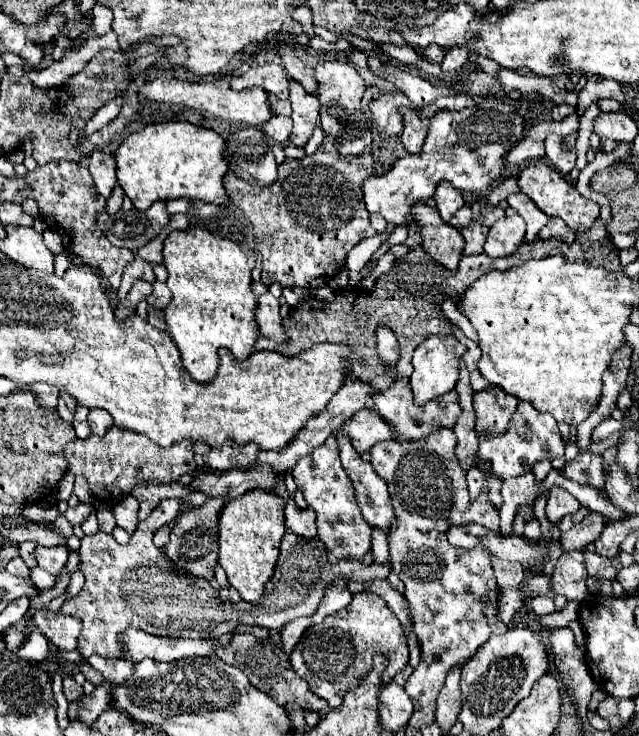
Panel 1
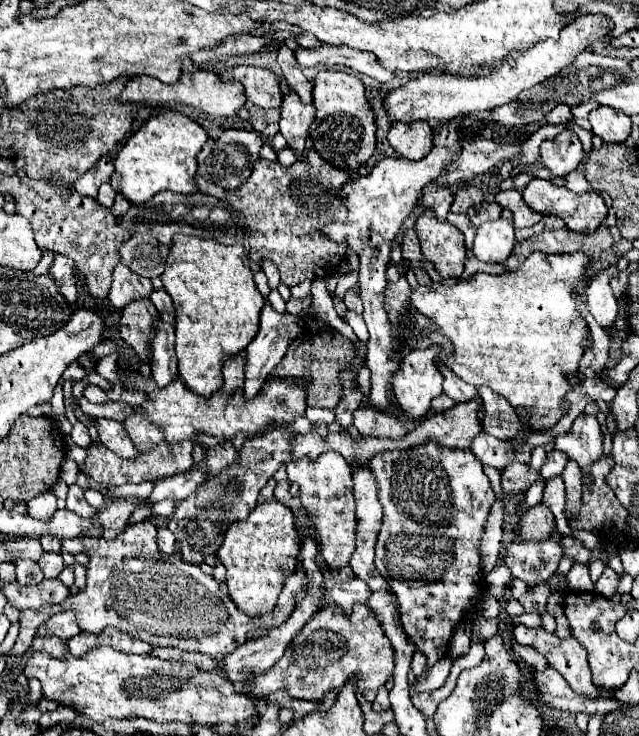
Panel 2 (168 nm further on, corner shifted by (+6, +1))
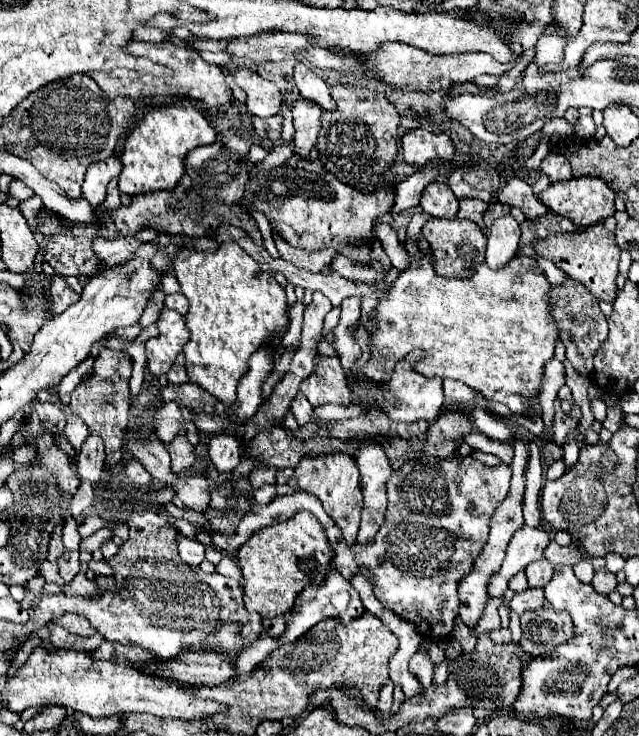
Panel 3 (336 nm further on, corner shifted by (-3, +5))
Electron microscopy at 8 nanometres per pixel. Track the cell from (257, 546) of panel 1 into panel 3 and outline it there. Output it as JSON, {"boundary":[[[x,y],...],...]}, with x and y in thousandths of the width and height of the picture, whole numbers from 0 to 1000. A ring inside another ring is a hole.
{"boundary":[[[465,694],[449,708],[433,708],[399,721],[377,740],[371,757],[383,787],[383,827],[412,838],[437,838],[459,825],[462,808],[468,808],[480,795],[505,792],[521,760],[521,749],[493,700],[484,694]]]}

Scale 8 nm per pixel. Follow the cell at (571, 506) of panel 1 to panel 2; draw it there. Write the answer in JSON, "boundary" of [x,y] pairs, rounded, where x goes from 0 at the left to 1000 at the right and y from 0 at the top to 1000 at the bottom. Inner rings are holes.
{"boundary":[[[854,686],[829,689],[811,711],[811,735],[848,735],[867,721],[867,700]]]}

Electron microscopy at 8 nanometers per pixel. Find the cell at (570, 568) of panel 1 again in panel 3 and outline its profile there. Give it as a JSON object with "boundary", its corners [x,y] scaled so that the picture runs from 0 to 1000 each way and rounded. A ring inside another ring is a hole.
{"boundary":[[[825,800],[818,806],[806,806],[806,811],[797,817],[797,827],[806,830],[809,836],[818,836],[825,830],[850,825],[850,819],[853,819],[850,800]]]}

